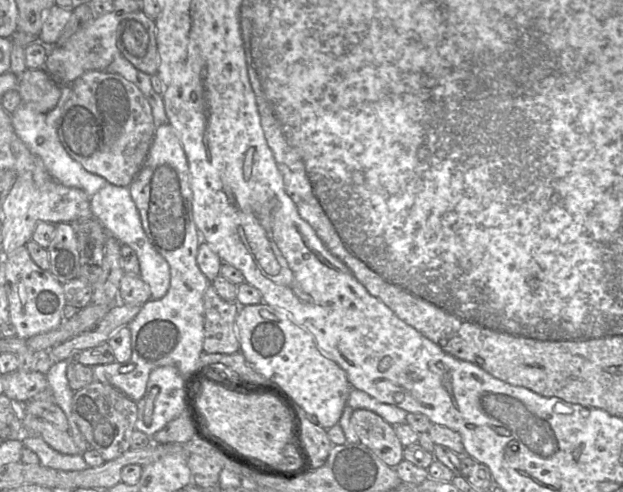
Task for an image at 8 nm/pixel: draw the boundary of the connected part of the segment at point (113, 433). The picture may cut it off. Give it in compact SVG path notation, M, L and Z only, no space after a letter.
M94 380L74 393L72 413L81 434L105 461L116 459L130 450L138 409L136 402L119 389Z

